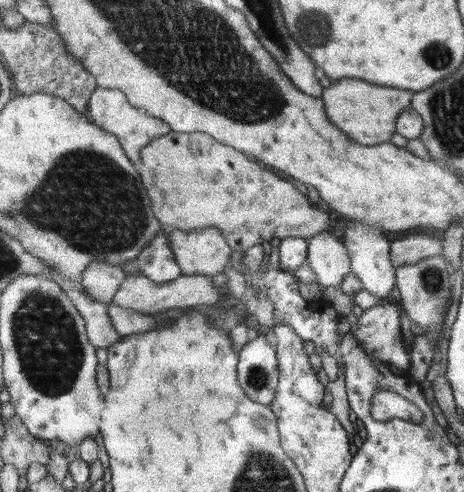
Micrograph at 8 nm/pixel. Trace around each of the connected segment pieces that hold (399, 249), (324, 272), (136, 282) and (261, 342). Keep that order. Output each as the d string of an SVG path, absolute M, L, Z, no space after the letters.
M410 234L390 242L389 256L393 268L413 264L425 257L439 256L442 251L440 237L425 234Z
M320 232L307 238L306 263L322 286L339 286L350 269L342 241L331 232Z
M129 273L127 280L123 282L121 290L108 305L119 305L128 309L136 310L143 314L171 310L171 308L189 308L197 304L215 304L220 298L218 288L213 286L210 277L205 275L181 275L171 282L158 283L142 274Z
M252 334L237 355L237 384L249 400L268 406L273 401L277 378L274 348L262 335Z

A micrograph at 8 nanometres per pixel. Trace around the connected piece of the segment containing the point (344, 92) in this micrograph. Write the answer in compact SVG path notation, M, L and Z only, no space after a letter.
M339 79L322 89L321 100L329 122L351 140L365 146L387 142L395 133L397 116L410 106L412 92L371 84L359 79Z

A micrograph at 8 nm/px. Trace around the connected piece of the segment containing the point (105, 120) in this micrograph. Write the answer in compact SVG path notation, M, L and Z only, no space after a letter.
M97 86L95 92L89 98L87 116L93 123L107 132L114 134L123 145L126 156L137 165L141 163L142 152L153 139L166 135L170 130L170 124L161 118L151 116L146 111L135 108L126 97L126 94L119 89L111 90Z

